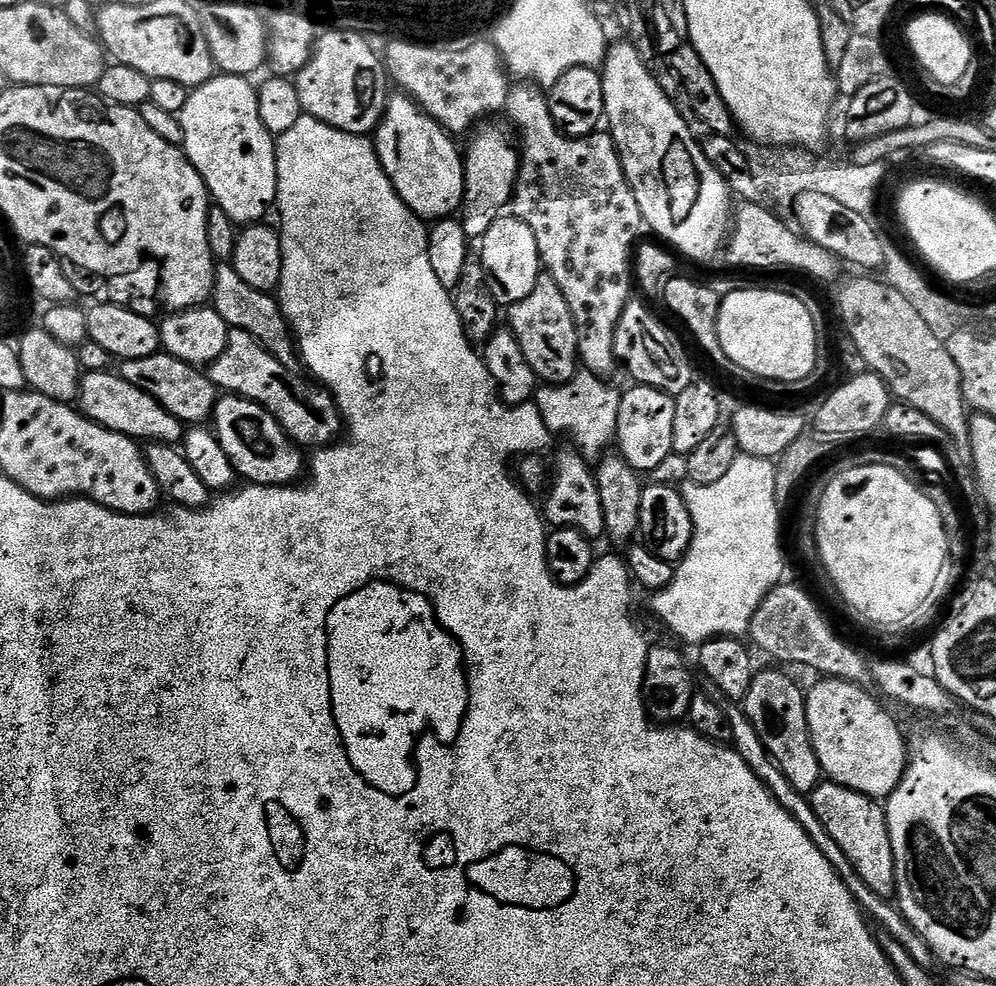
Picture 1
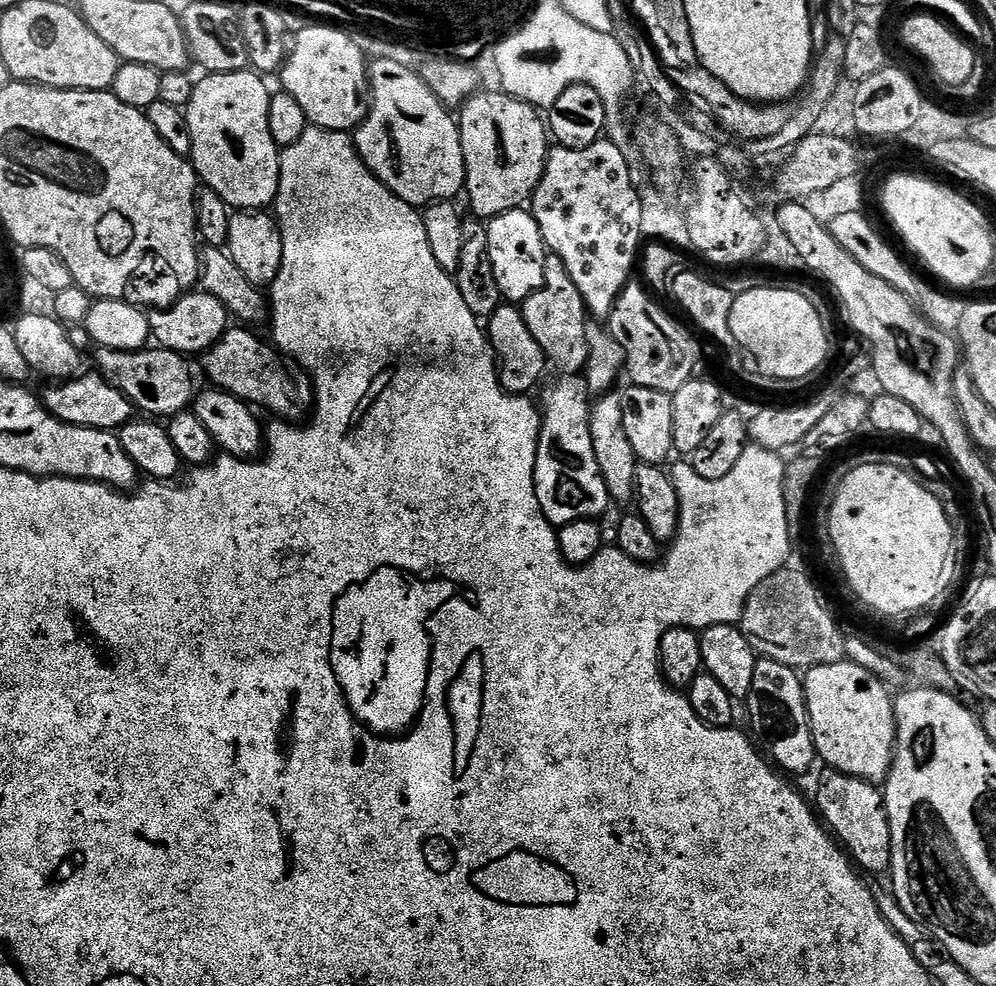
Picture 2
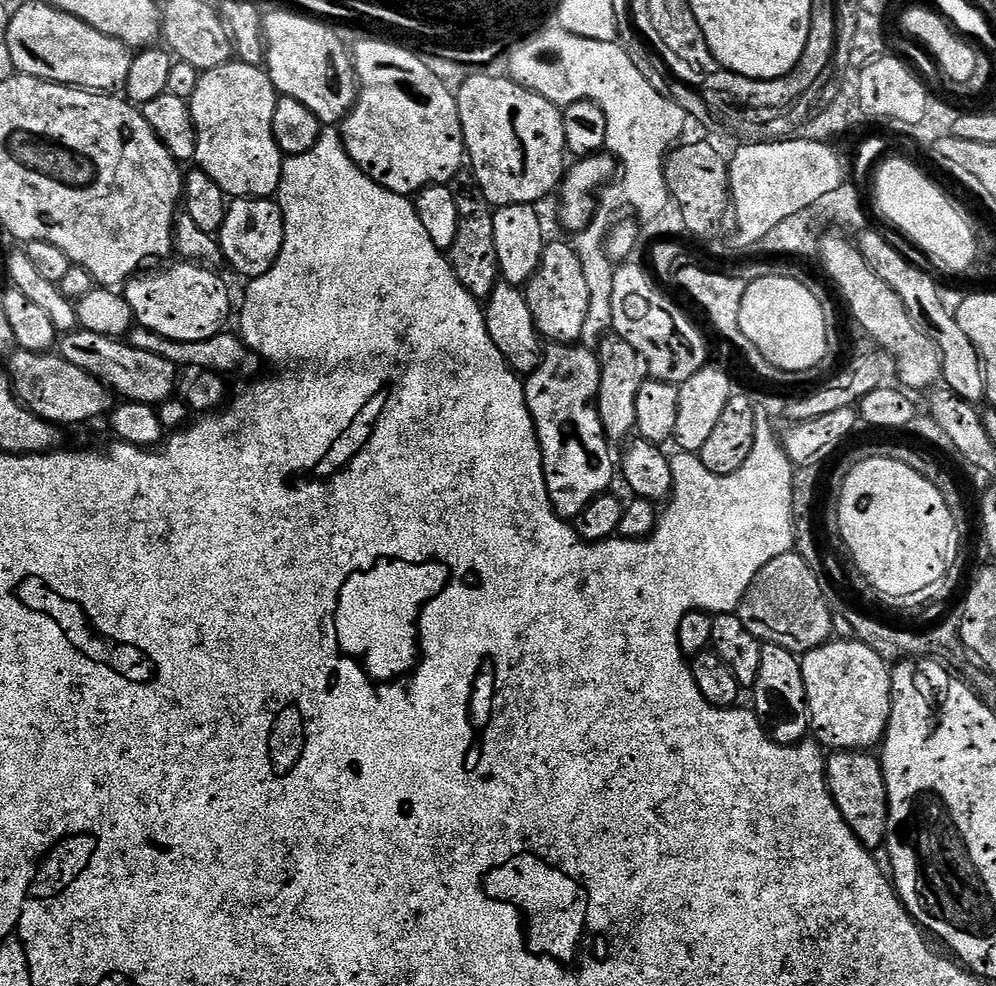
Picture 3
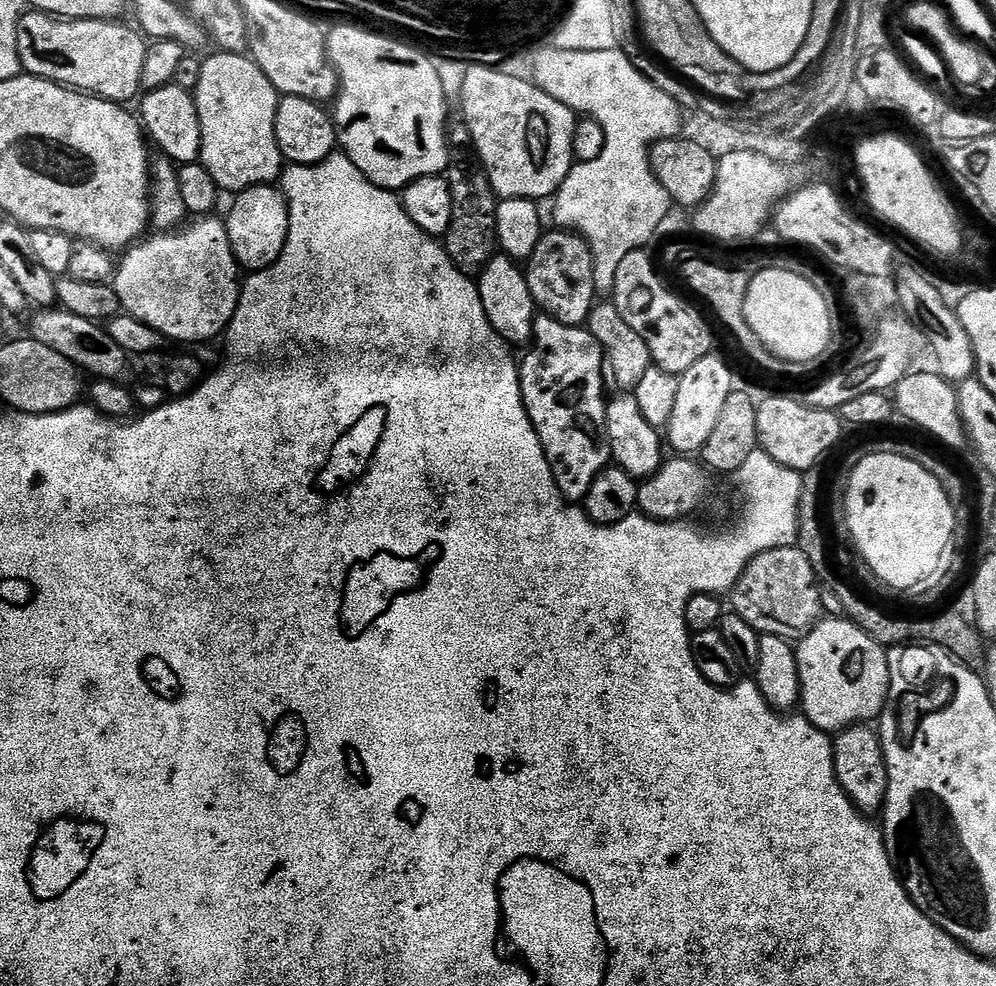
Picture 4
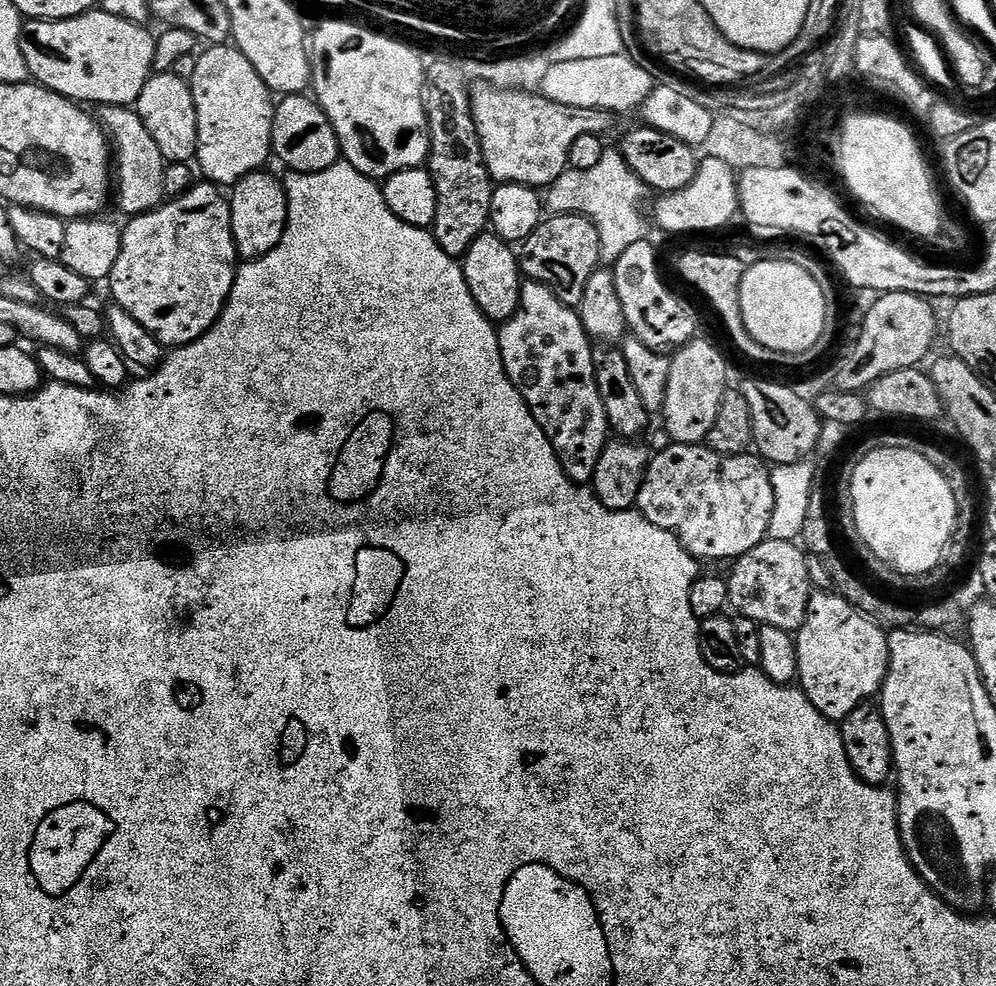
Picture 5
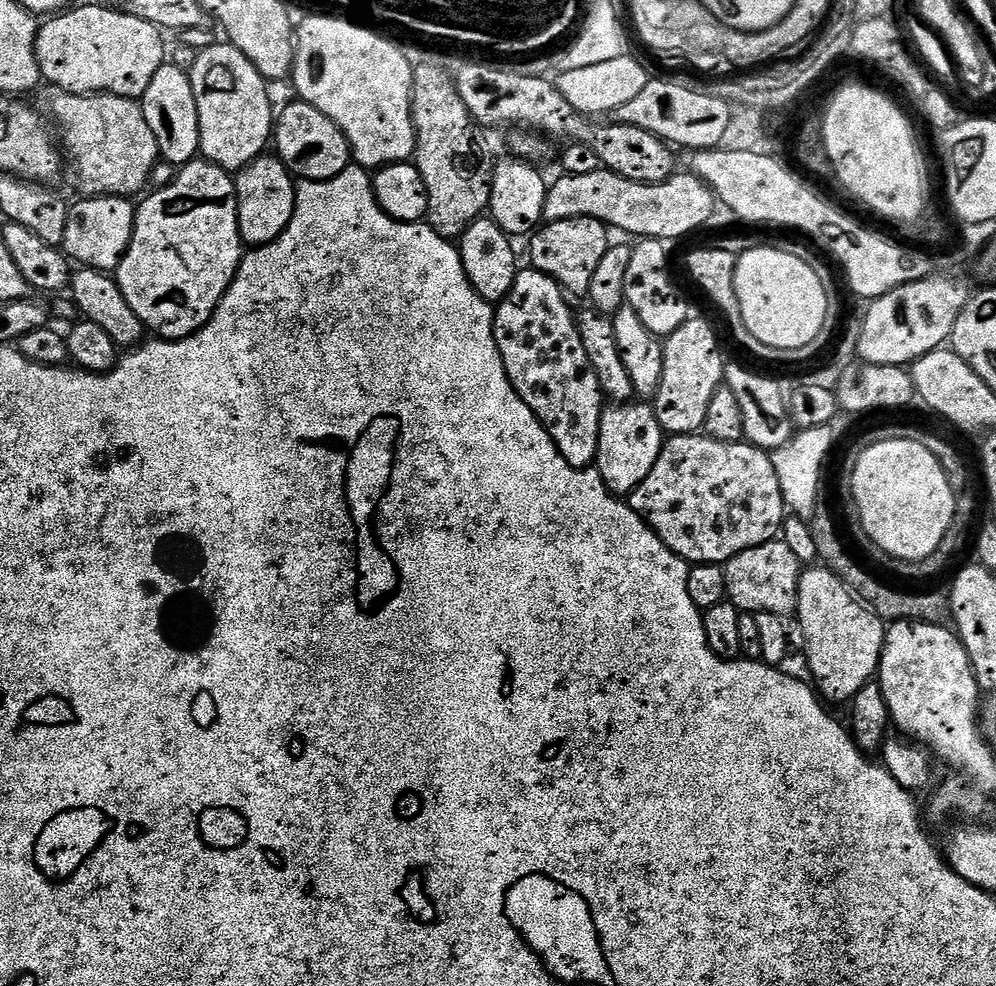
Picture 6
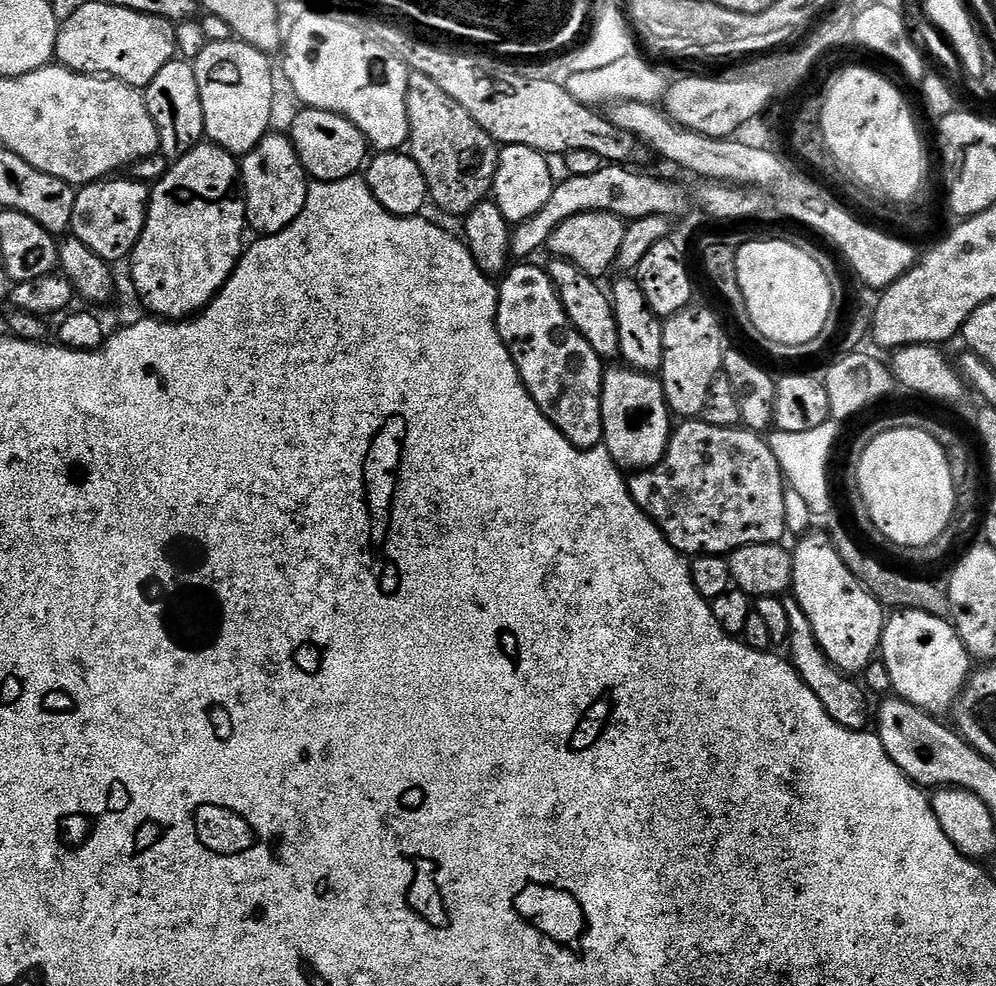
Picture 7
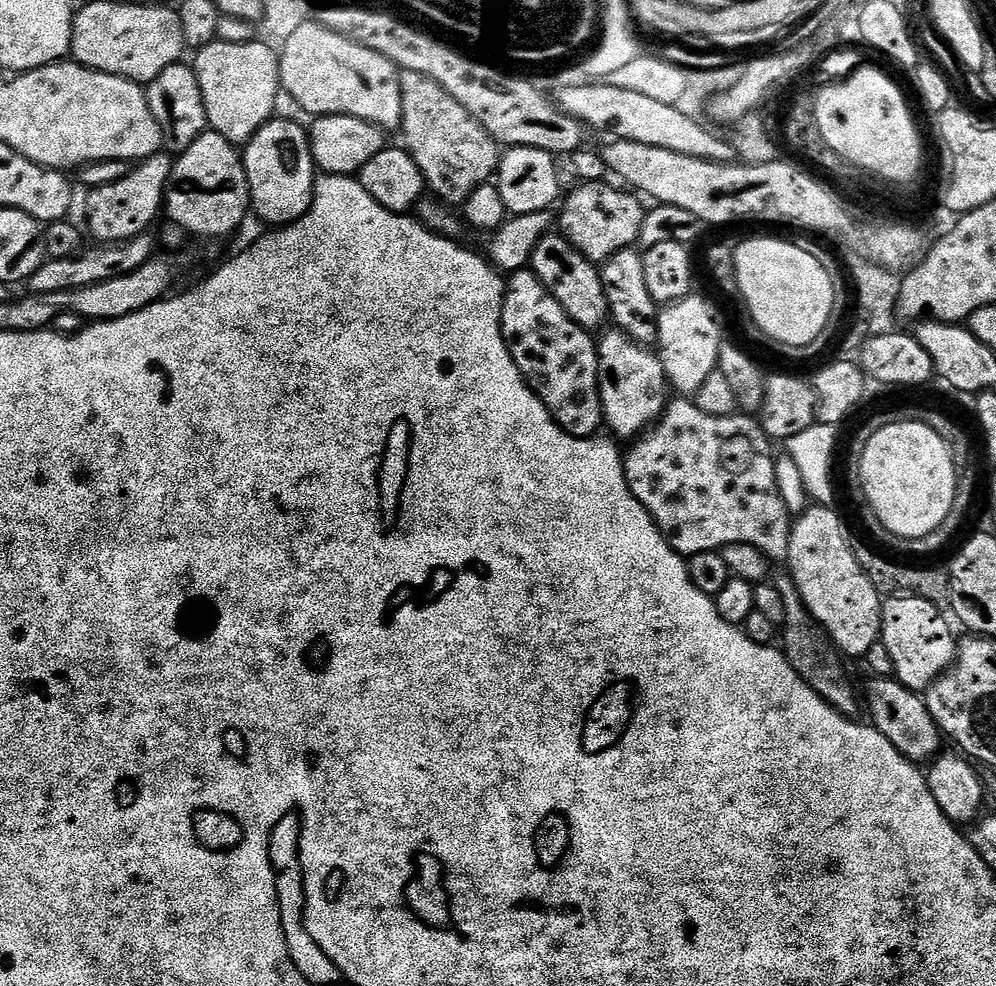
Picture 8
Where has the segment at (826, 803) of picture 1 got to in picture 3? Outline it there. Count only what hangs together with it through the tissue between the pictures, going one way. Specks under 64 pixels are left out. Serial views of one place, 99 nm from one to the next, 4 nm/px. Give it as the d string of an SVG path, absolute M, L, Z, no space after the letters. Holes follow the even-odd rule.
M833 751L824 765L824 775L828 777L828 789L832 795L846 826L850 828L861 844L869 850L885 843L888 834L888 791L884 781L884 765L872 757L871 751Z

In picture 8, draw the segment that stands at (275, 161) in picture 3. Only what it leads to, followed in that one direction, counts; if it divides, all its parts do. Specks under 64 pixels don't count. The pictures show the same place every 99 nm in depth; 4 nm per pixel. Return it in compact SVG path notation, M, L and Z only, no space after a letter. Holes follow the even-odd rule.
M217 42L195 53L194 71L208 115L208 128L231 144L243 146L263 124L273 119L276 95L281 95L280 58L259 42Z

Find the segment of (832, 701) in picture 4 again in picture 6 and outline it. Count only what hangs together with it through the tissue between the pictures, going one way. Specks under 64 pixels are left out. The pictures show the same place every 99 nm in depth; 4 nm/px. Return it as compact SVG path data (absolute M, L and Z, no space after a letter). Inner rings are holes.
M808 566L801 571L795 615L800 616L808 668L825 701L851 702L862 686L873 683L880 671L880 655L884 652L885 621L861 603L856 593L838 579L831 568Z

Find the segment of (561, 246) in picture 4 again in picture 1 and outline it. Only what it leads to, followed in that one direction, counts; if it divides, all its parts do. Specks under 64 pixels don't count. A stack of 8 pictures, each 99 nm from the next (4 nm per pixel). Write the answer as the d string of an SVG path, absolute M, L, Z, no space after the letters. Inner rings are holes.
M541 274L534 290L522 298L522 302L507 309L506 324L511 328L514 338L518 338L518 346L522 346L526 362L530 362L537 381L548 386L569 384L576 373L581 371L574 314L570 314L570 306L552 276Z

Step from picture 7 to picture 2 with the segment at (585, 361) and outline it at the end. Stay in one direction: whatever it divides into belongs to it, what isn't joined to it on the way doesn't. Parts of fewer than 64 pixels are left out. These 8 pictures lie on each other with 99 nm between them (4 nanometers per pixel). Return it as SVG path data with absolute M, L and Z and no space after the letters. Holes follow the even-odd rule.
M564 374L559 378L542 403L542 427L534 466L534 486L542 514L557 529L570 522L596 520L610 505L608 487L598 468L594 438L590 434L588 381L580 374Z

